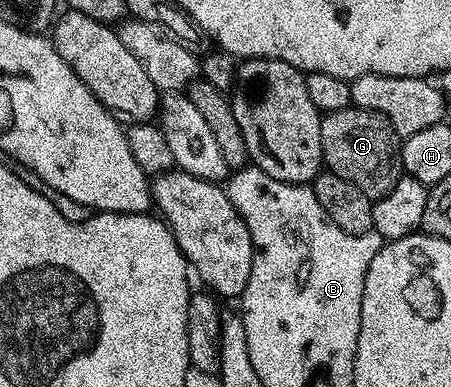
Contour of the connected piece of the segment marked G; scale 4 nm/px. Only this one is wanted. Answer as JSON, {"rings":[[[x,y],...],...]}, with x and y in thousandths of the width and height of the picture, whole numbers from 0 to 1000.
{"rings":[[[774,279],[732,289],[710,307],[714,331],[714,393],[718,429],[758,465],[776,465],[812,506],[827,517],[856,506],[874,475],[896,450],[896,426],[887,411],[889,359],[867,320],[845,295],[825,284]]]}

